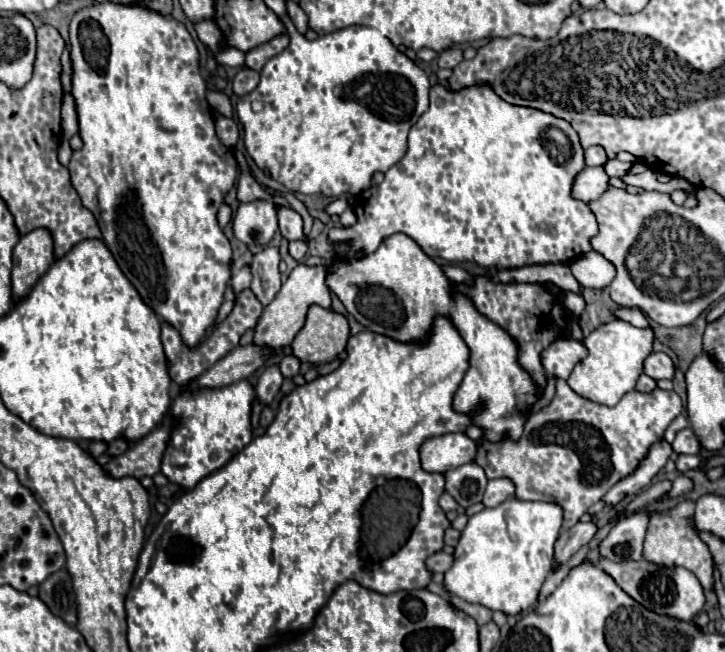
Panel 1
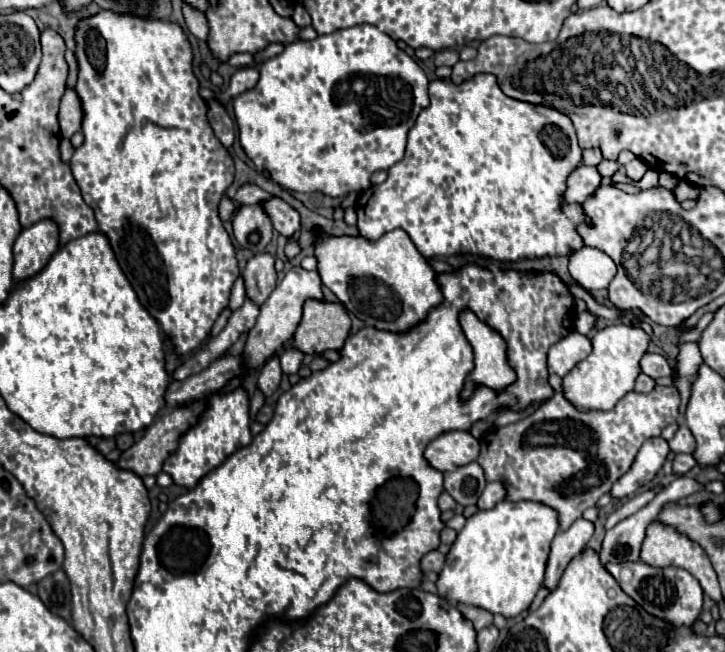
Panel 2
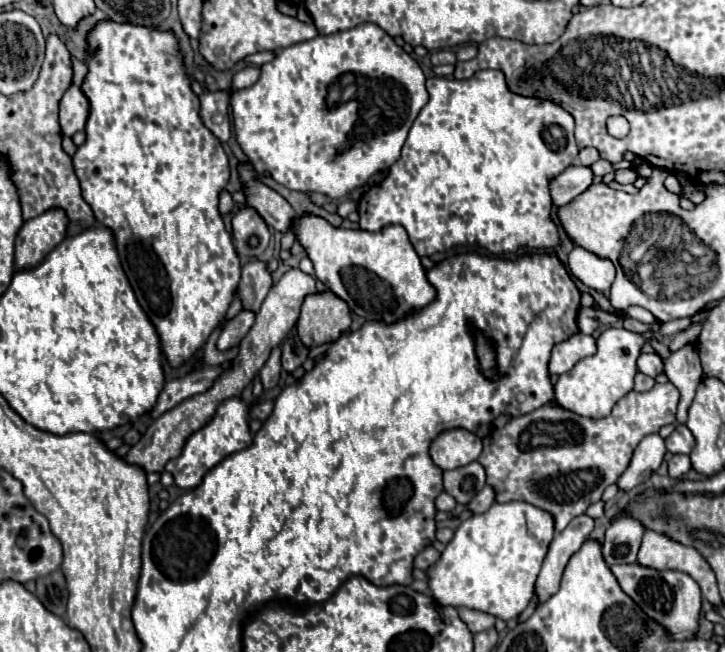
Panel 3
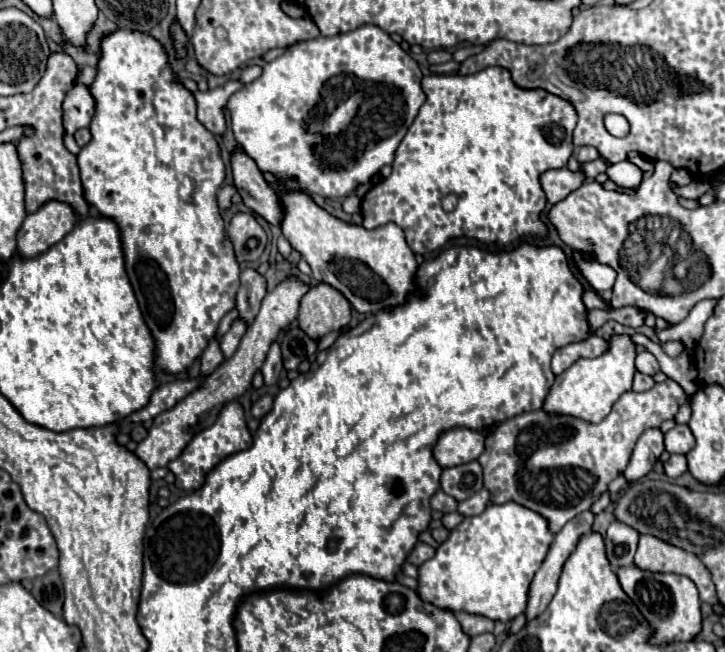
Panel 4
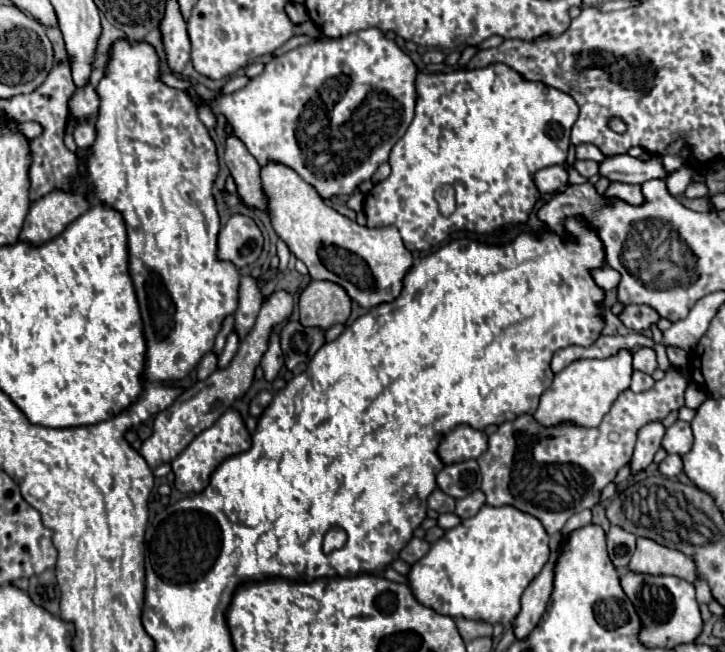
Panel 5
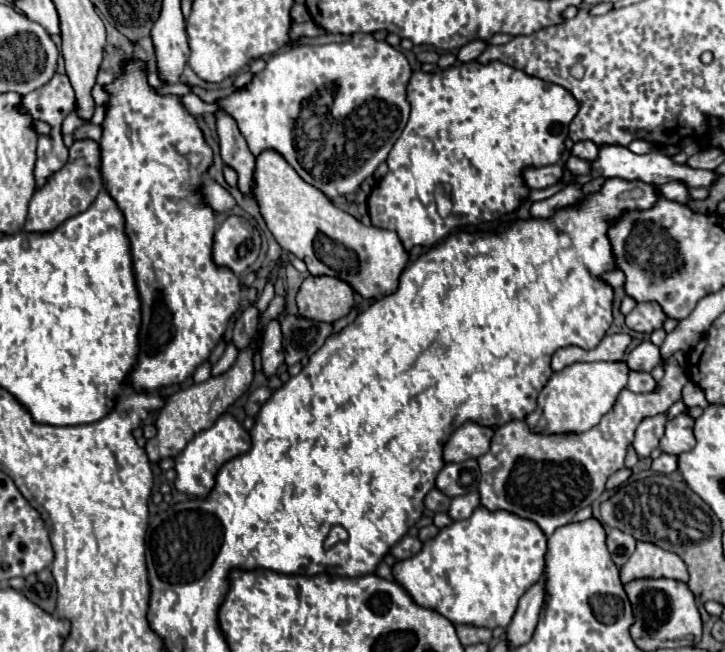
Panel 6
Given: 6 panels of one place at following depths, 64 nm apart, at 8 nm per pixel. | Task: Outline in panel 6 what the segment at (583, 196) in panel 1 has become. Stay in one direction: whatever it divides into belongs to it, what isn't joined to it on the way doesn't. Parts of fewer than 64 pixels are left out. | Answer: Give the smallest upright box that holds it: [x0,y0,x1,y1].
[522,164,562,188]

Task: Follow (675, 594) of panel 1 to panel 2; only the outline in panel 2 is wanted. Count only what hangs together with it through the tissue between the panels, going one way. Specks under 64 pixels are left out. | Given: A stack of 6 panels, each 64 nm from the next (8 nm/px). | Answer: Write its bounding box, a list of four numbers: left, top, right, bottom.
[606,562,702,628]

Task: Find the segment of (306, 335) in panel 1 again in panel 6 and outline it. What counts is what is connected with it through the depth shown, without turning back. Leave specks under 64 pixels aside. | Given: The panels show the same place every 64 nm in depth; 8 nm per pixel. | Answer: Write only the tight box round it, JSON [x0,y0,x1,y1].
[296,276,354,322]

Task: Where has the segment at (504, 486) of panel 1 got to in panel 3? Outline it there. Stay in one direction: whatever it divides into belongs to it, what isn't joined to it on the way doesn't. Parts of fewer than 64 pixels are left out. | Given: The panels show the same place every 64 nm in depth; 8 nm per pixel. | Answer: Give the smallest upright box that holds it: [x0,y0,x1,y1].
[462,486,494,514]

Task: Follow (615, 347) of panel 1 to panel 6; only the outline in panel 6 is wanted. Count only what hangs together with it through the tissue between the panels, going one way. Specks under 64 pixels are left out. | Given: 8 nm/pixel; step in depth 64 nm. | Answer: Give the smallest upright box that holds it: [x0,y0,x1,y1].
[524,362,628,434]

